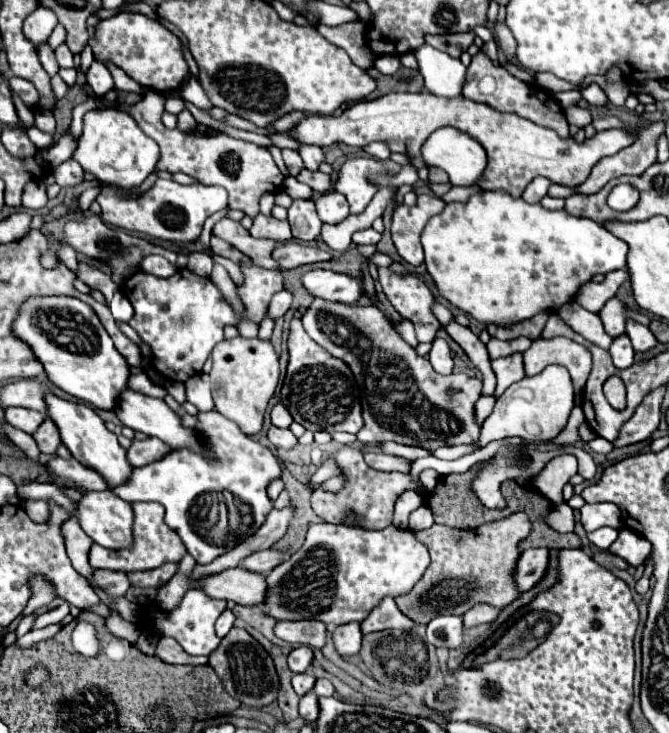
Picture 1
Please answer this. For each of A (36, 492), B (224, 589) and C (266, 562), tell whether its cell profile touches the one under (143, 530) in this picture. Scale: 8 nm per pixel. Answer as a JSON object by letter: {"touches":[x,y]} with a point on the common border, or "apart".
{"A":"apart","B":"apart","C":"apart"}

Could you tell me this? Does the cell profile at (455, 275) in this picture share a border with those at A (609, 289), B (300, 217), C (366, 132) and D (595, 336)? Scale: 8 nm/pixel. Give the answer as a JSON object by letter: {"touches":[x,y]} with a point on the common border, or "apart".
{"A":{"touches":[580,288]},"B":"apart","C":{"touches":[502,189]},"D":{"touches":[564,305]}}

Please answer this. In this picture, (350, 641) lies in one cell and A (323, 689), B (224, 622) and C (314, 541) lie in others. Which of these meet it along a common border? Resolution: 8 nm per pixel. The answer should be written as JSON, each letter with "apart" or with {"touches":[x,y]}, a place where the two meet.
{"A":"apart","B":"apart","C":{"touches":[347,623]}}

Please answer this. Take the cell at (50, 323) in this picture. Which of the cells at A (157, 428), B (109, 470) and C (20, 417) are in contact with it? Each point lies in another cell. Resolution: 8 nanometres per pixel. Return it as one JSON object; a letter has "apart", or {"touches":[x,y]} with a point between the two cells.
{"A":{"touches":[118,397]},"B":{"touches":[90,405]},"C":"apart"}

